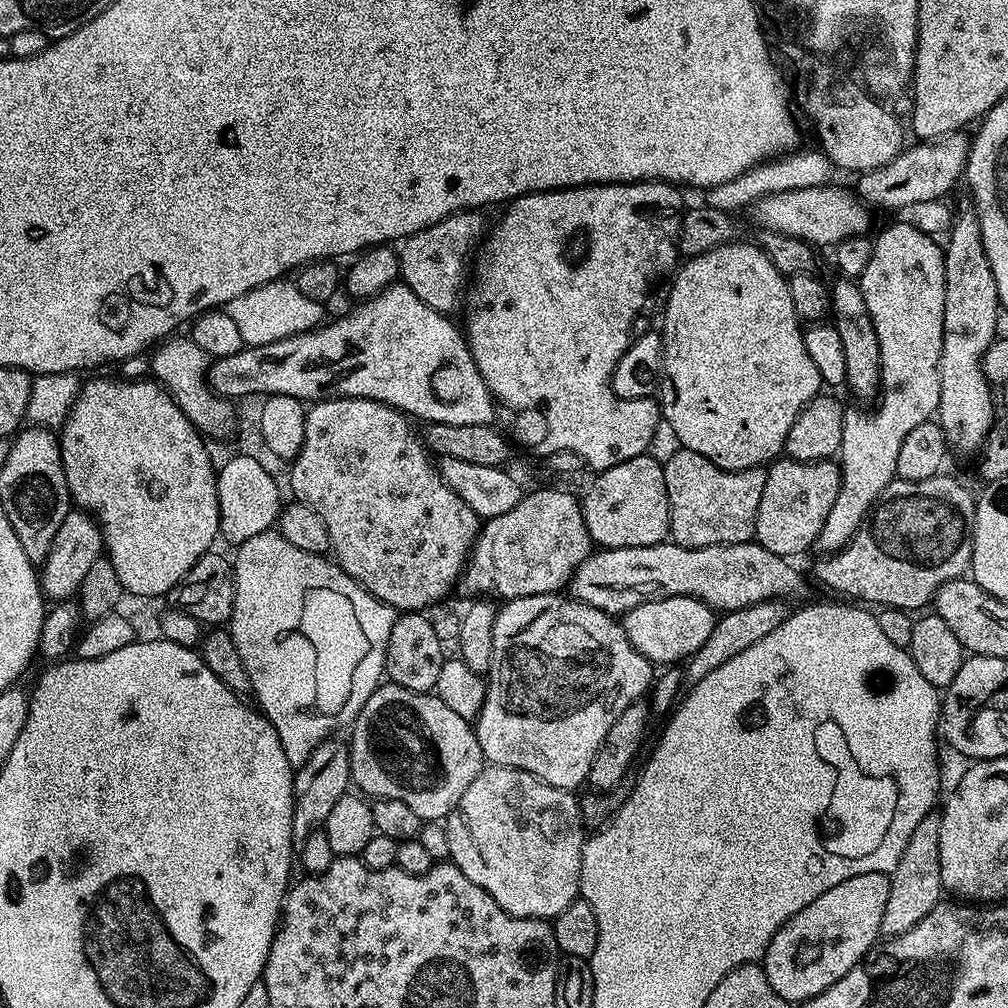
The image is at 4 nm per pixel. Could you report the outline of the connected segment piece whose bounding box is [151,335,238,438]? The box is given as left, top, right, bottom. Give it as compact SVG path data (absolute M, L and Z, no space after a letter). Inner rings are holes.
M187 335L179 336L165 339L151 353L151 375L172 394L176 405L186 414L186 418L190 418L190 422L196 425L201 434L208 438L228 438L226 436L232 431L235 433L238 428L237 409L231 399L217 396L212 391L212 385L207 378L209 355Z

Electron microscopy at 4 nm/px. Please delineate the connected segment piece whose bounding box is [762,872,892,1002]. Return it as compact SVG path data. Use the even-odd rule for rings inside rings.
M885 873L858 874L854 878L846 878L846 882L838 882L834 890L826 890L826 894L814 898L810 906L798 910L798 914L786 921L768 943L762 967L766 978L770 978L770 986L774 986L774 990L778 990L778 994L782 994L782 998L789 1002L809 1000L834 986L838 978L845 976L854 965L873 951L872 943L880 936L882 914L890 898L891 885L892 881Z

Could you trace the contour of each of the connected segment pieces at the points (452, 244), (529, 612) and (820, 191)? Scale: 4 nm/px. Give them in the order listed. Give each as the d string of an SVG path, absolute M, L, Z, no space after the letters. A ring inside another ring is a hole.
M476 210L455 212L452 216L442 218L442 222L434 222L434 226L409 236L399 245L399 279L410 286L410 290L414 290L414 294L418 294L418 298L422 298L426 306L445 314L452 314L459 304L461 307L460 291L463 288L465 291L470 276L470 261L486 236L484 220L480 216L483 215Z
M554 592L537 596L523 596L517 600L501 603L494 622L492 661L486 673L484 705L474 721L478 746L482 746L482 754L489 765L526 770L550 786L569 790L579 789L579 784L583 785L587 781L594 762L594 754L598 754L610 726L614 726L614 721L620 717L622 710L626 710L626 706L637 703L652 688L653 683L654 665L652 661L630 646L630 638L626 638L623 623L609 613L598 610L591 604L583 604L571 595Z
M829 182L817 188L771 193L750 204L752 220L757 224L757 229L786 234L790 238L804 240L817 249L831 249L846 238L865 235L872 224L873 213L851 187L835 188L834 185Z

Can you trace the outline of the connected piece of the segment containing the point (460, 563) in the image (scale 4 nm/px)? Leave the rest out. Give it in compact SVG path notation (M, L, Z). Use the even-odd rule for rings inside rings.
M337 396L315 401L304 414L306 434L302 442L302 450L290 464L292 492L296 495L293 497L299 503L310 506L310 510L314 510L314 514L318 514L322 522L326 522L330 552L335 563L339 564L341 570L351 580L362 585L374 599L388 604L401 613L428 610L431 604L438 603L447 592L451 593L455 589L456 581L460 579L460 573L468 563L472 543L476 541L476 535L480 533L482 523L481 517L476 516L474 510L470 510L470 506L466 506L466 502L462 502L462 498L458 498L458 494L450 490L450 486L446 486L446 482L440 477L439 467L434 463L428 449L424 447L424 441L418 435L417 429L416 432L412 429L411 423L413 424L413 421L397 408L377 400L367 400L361 396Z

